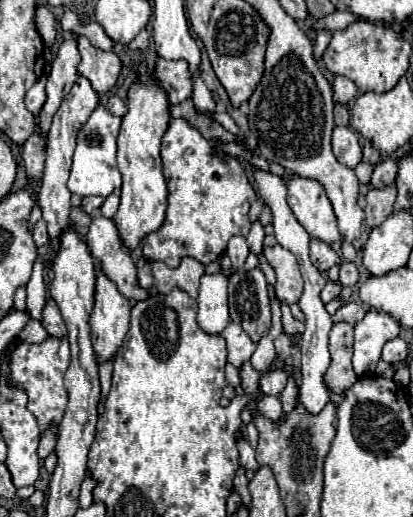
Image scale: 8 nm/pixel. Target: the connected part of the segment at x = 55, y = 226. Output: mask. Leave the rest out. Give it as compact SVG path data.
M79 75L75 85L73 85L73 89L63 99L59 111L55 113L51 129L49 129L49 135L47 135L49 145L47 145L45 177L43 177L43 187L41 187L41 195L39 195L39 207L43 211L43 219L47 221L47 229L49 229L49 237L51 237L53 249L57 249L59 233L63 229L67 229L67 225L69 225L71 191L67 189L67 179L69 179L69 171L71 171L71 157L73 157L73 149L75 149L75 135L81 129L81 125L89 119L89 115L93 113L97 103L99 103L99 95L93 91L89 81Z

